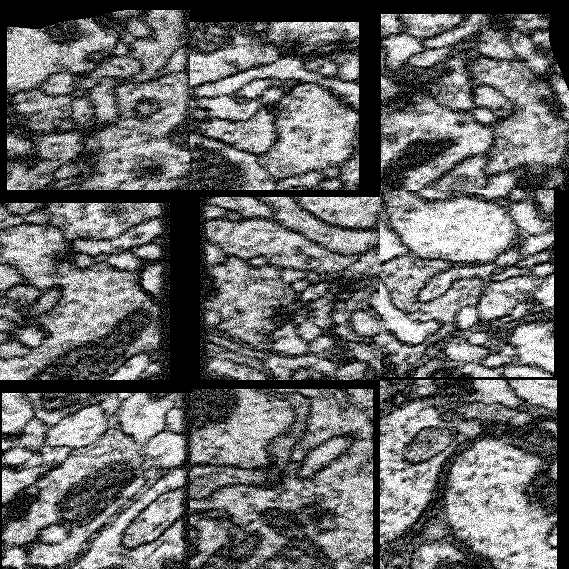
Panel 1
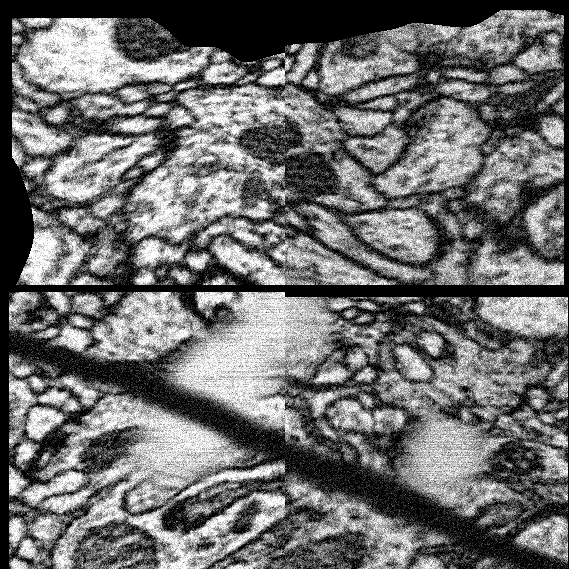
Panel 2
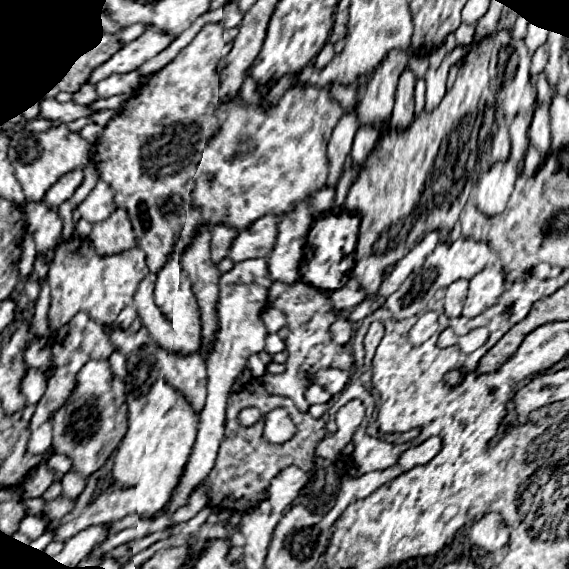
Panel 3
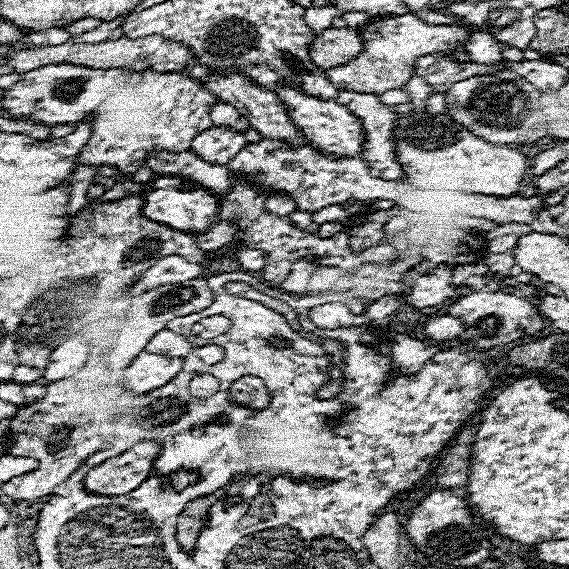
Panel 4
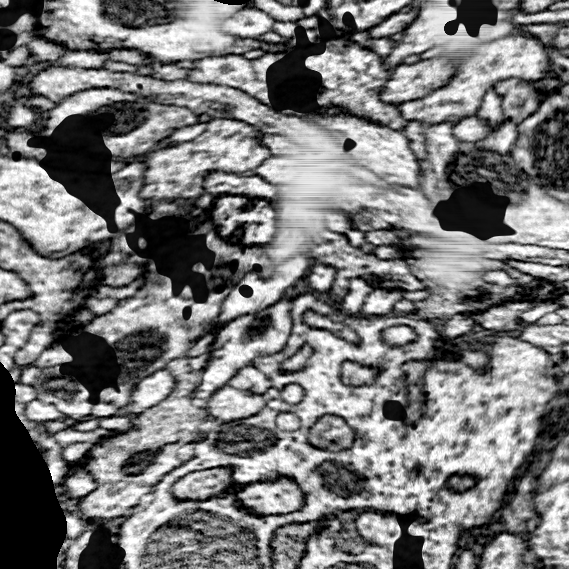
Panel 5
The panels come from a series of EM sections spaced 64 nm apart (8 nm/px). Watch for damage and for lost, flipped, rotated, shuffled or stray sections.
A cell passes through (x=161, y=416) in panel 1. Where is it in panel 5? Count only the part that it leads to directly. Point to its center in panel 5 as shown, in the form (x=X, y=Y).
(x=242, y=341)

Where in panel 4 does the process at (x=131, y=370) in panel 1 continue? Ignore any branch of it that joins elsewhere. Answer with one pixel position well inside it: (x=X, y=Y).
(x=174, y=269)

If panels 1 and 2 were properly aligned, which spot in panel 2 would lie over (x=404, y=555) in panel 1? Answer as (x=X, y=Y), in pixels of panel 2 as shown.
(x=472, y=565)

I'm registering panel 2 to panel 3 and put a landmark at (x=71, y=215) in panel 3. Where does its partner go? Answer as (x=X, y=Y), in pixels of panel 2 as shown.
(x=400, y=102)

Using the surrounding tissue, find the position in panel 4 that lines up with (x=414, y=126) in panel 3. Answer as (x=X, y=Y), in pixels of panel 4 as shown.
(x=57, y=242)

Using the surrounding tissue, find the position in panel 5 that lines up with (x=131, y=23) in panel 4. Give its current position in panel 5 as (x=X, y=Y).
(x=189, y=67)

